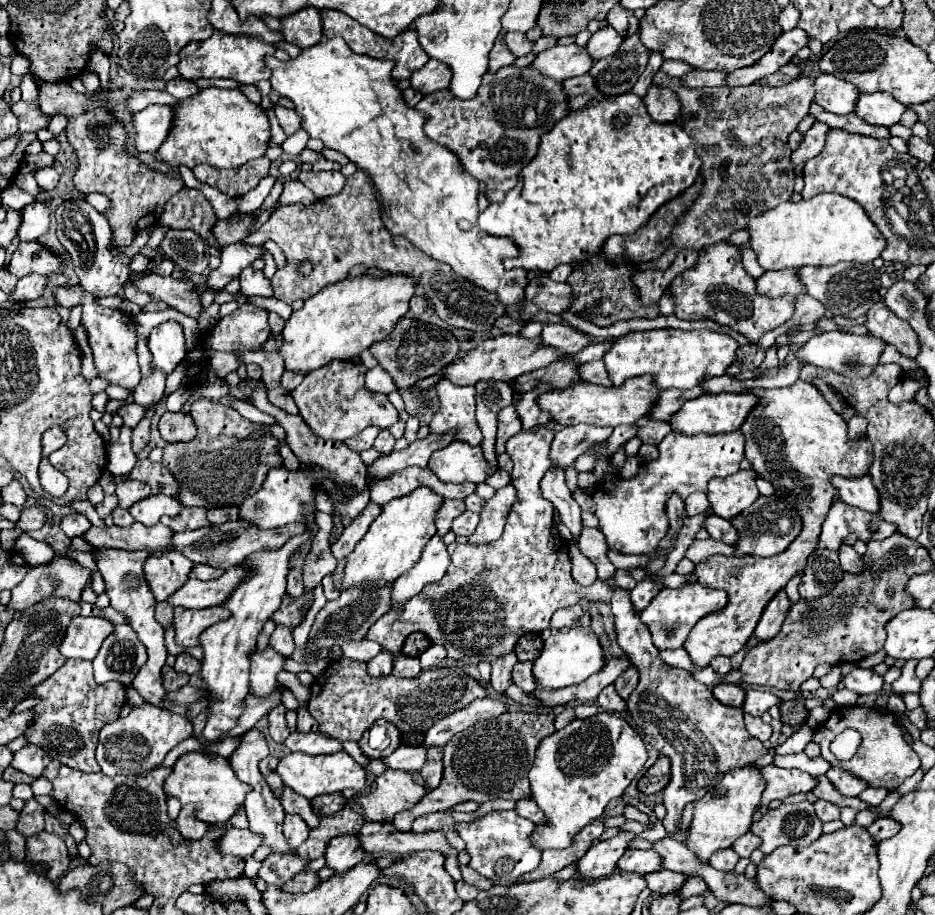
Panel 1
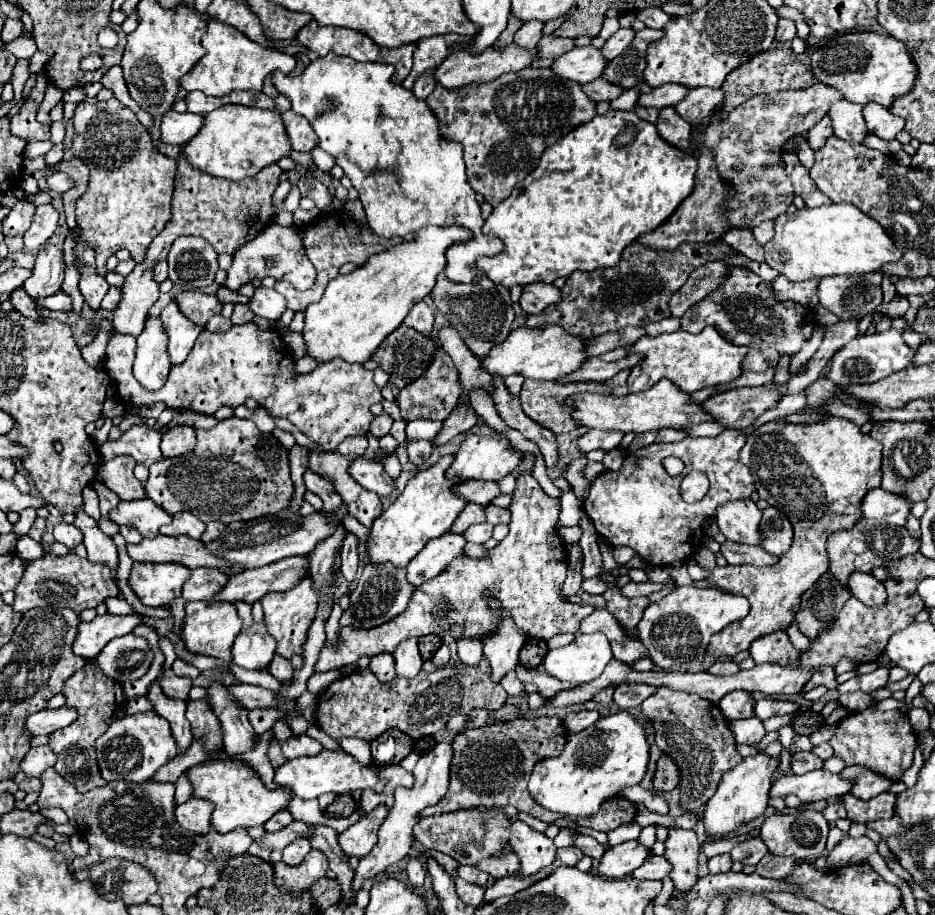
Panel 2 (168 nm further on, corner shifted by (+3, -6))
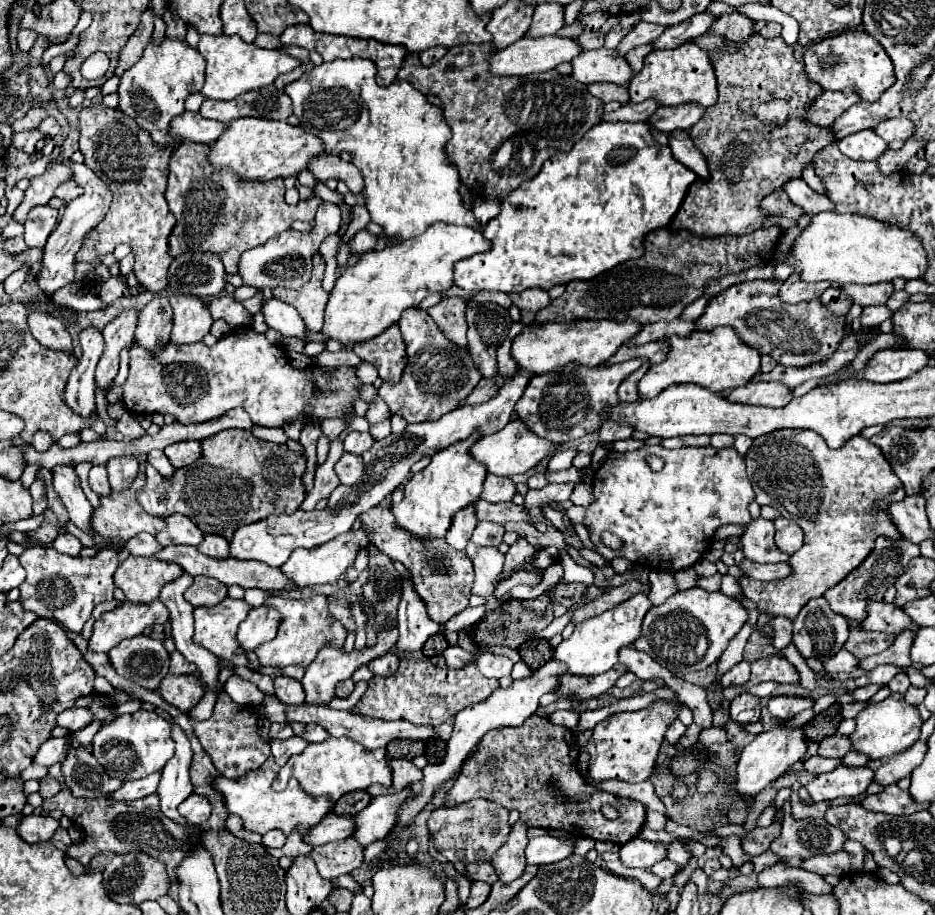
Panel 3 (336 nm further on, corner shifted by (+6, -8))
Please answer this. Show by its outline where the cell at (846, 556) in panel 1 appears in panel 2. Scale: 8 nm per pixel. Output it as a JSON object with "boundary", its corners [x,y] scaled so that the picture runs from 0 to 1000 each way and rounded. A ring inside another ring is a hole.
{"boundary":[[[912,626],[912,631],[908,633],[908,644],[927,663],[934,663],[934,666],[947,663],[949,646],[947,646],[947,639],[936,631],[925,626]]]}

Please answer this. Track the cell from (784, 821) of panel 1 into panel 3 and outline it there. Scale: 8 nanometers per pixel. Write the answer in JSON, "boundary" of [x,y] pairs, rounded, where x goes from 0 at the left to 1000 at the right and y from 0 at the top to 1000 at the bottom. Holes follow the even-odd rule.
{"boundary":[[[841,889],[836,895],[836,908],[826,919],[824,930],[839,939],[845,937],[864,939],[877,932],[898,930],[903,919],[905,919],[903,910],[883,897],[849,895],[847,891]]]}

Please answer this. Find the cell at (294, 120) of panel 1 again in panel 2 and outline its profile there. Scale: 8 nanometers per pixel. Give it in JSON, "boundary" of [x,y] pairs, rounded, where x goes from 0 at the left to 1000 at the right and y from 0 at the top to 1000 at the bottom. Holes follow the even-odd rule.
{"boundary":[[[305,121],[301,128],[305,132],[305,141],[307,141],[307,148],[311,152],[313,163],[333,167],[341,154],[339,154],[339,148],[335,145],[330,132],[326,132],[326,128],[322,128],[313,121]]]}

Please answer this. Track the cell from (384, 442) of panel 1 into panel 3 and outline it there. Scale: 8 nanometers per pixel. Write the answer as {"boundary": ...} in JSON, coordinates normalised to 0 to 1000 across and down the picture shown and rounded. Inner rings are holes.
{"boundary":[[[404,434],[402,438],[398,438],[398,440],[396,440],[396,447],[394,447],[394,451],[391,451],[391,458],[394,458],[394,462],[396,462],[396,464],[402,464],[402,462],[413,460],[417,454],[419,454],[419,451],[417,451],[417,447],[415,447],[415,445],[413,445],[413,440]]]}

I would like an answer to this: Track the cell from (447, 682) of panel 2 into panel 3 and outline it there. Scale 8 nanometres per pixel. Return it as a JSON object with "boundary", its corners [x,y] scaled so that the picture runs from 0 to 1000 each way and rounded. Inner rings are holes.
{"boundary":[[[430,720],[421,738],[398,740],[394,744],[394,753],[381,768],[379,777],[383,781],[411,788],[434,786],[443,792],[468,795],[471,790],[483,788],[492,775],[522,764],[533,751],[535,746],[530,742],[518,740],[507,725],[498,725],[498,729],[492,731],[471,731],[453,720]]]}

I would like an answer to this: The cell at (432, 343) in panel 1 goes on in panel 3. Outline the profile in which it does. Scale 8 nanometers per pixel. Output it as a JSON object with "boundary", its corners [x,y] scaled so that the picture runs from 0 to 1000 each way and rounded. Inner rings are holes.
{"boundary":[[[419,355],[417,360],[413,360],[413,364],[396,370],[394,375],[383,375],[379,379],[379,386],[387,390],[387,395],[398,397],[404,403],[409,416],[415,419],[426,419],[430,405],[436,399],[434,375],[426,355]]]}

